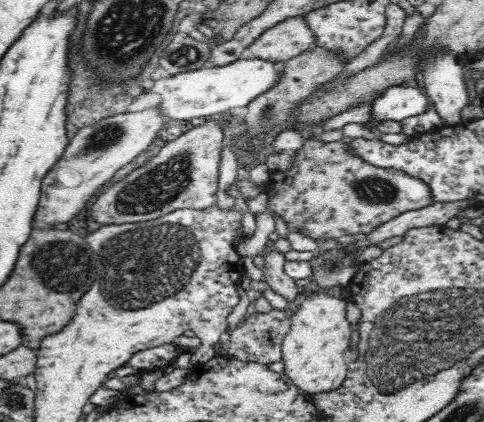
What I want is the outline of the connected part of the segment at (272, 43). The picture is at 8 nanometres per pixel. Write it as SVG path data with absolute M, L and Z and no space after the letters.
M303 16L291 18L263 32L245 51L244 57L281 63L312 48L313 34Z

